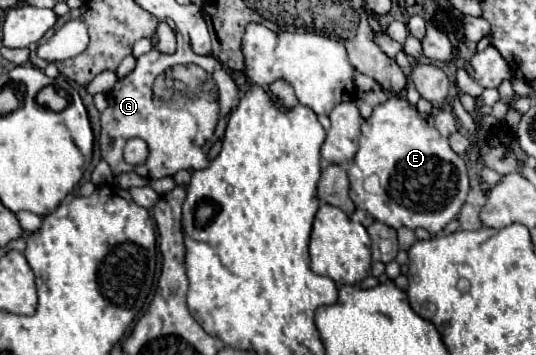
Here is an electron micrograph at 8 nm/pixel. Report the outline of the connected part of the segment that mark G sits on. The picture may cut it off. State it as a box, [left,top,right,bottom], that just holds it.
[100,38,238,178]

